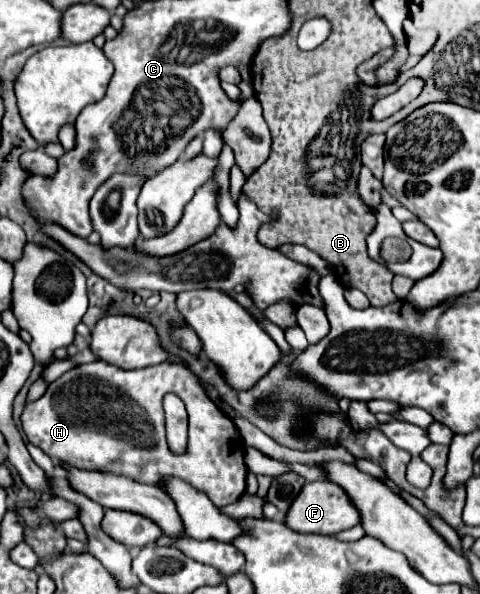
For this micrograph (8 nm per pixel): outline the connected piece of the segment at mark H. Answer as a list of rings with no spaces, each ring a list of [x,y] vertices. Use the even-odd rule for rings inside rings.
[[[95,360],[91,364],[75,366],[51,382],[39,400],[29,402],[23,408],[21,426],[27,440],[41,448],[53,462],[67,462],[79,470],[119,474],[135,482],[153,484],[159,488],[163,488],[165,478],[173,476],[191,484],[195,490],[205,492],[217,508],[237,502],[245,492],[247,466],[243,438],[233,420],[209,398],[199,376],[183,364],[161,362],[157,366],[147,366],[141,370],[121,370],[103,360]],[[167,392],[175,392],[185,402],[189,412],[189,438],[187,450],[183,454],[171,452],[165,440],[165,418],[161,402]]]

